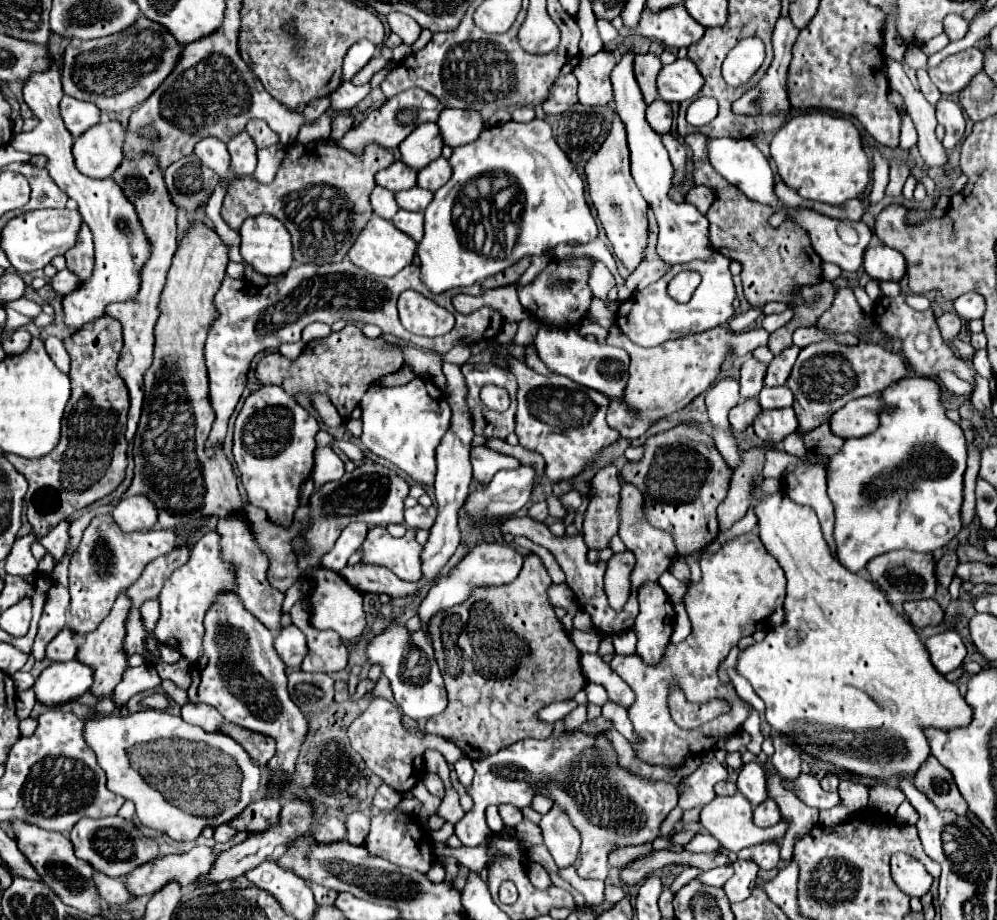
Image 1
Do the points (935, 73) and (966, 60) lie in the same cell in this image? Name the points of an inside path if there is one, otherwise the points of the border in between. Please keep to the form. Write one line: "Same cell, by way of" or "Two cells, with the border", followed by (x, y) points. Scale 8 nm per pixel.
Same cell, by way of (951, 66)

